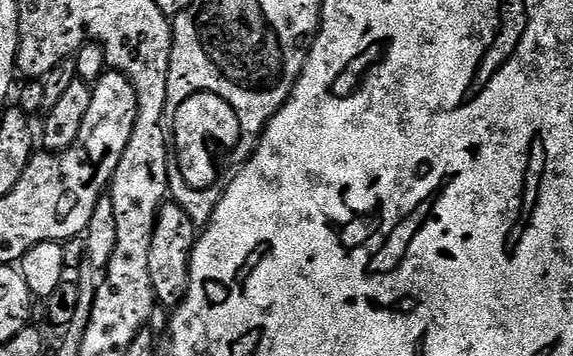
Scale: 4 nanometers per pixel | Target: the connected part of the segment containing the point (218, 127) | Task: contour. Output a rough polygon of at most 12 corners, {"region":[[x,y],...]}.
{"region":[[200,91],[174,108],[178,176],[196,191],[219,177],[215,149],[242,144],[238,115]]}

